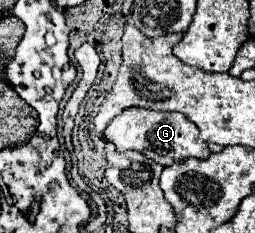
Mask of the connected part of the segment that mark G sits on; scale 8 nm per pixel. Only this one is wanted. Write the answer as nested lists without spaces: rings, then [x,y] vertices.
[[[127,108],[123,110],[115,120],[111,120],[103,132],[105,140],[111,142],[117,150],[127,152],[127,150],[137,150],[151,160],[159,160],[161,166],[171,166],[175,162],[187,160],[187,158],[199,158],[205,160],[209,158],[209,148],[201,140],[207,138],[205,132],[201,132],[193,122],[189,122],[183,114],[179,112],[153,112],[145,108]]]

